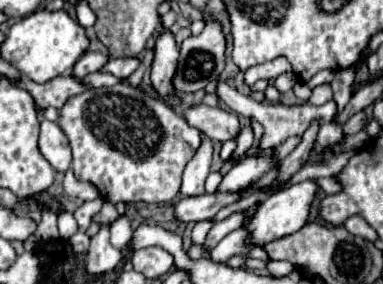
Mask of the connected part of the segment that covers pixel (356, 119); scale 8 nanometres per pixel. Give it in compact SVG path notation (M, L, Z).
M358 112L354 114L346 124L344 124L344 136L352 136L352 134L358 134L366 124L366 116L364 112Z

